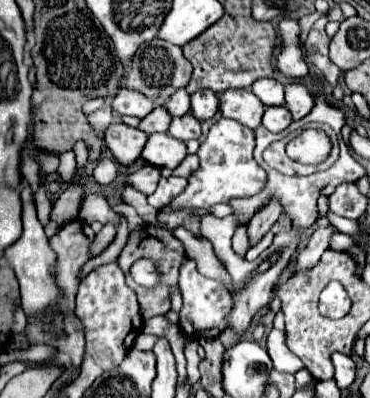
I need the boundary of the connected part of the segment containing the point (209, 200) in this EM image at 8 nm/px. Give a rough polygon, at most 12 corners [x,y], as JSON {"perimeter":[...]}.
{"perimeter":[[219,119],[171,209],[209,209],[263,189],[253,131]]}

